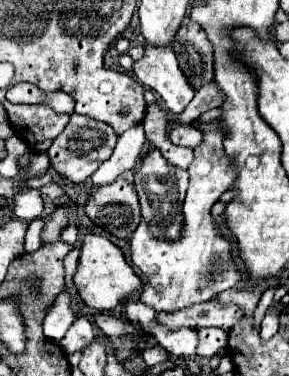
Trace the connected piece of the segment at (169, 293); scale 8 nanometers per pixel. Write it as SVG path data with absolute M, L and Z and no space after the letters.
M207 123L203 127L203 141L193 149L195 157L187 169L191 179L183 203L183 231L179 239L171 241L153 237L147 221L141 219L129 241L131 261L135 267L139 267L145 279L143 287L139 289L139 299L155 311L173 313L193 303L211 301L215 295L235 287L241 281L239 267L231 257L231 241L221 235L211 215L213 205L227 189L231 189L233 181L237 179L237 171L225 155L223 139L223 129L217 123Z

